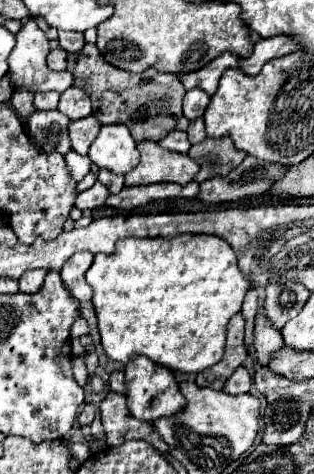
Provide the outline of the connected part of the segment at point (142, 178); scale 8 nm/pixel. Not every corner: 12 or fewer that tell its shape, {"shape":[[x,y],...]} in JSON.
{"shape":[[140,142],[126,186],[188,184],[200,166],[188,154]]}

